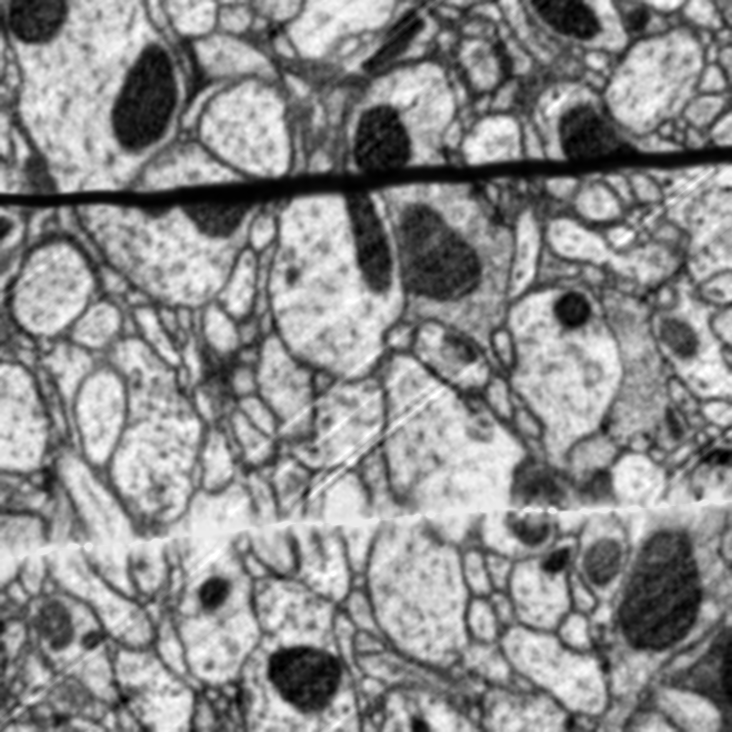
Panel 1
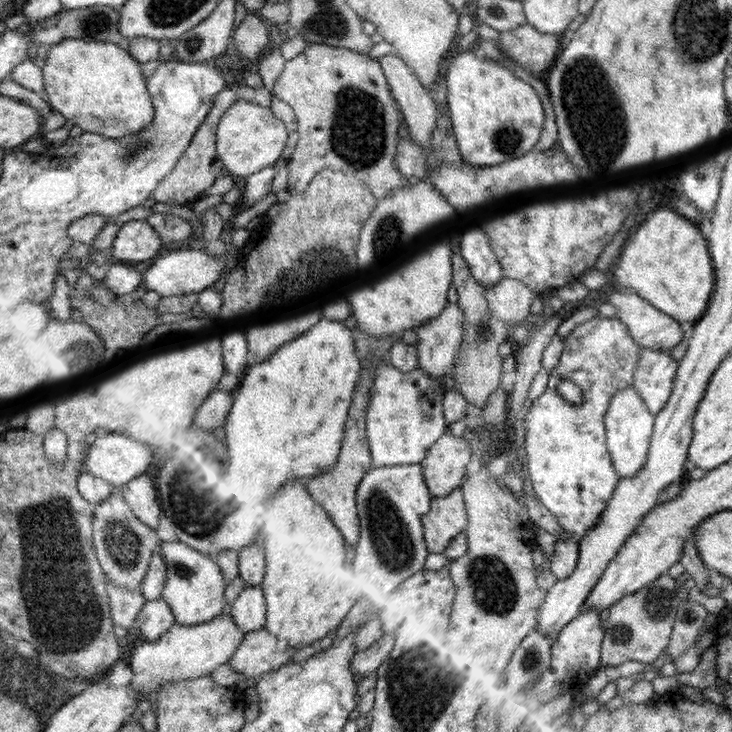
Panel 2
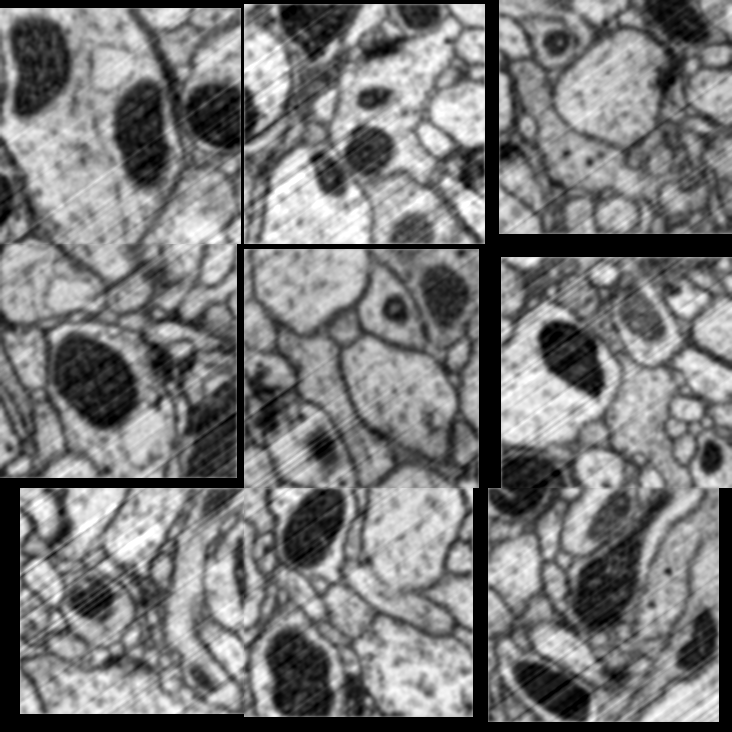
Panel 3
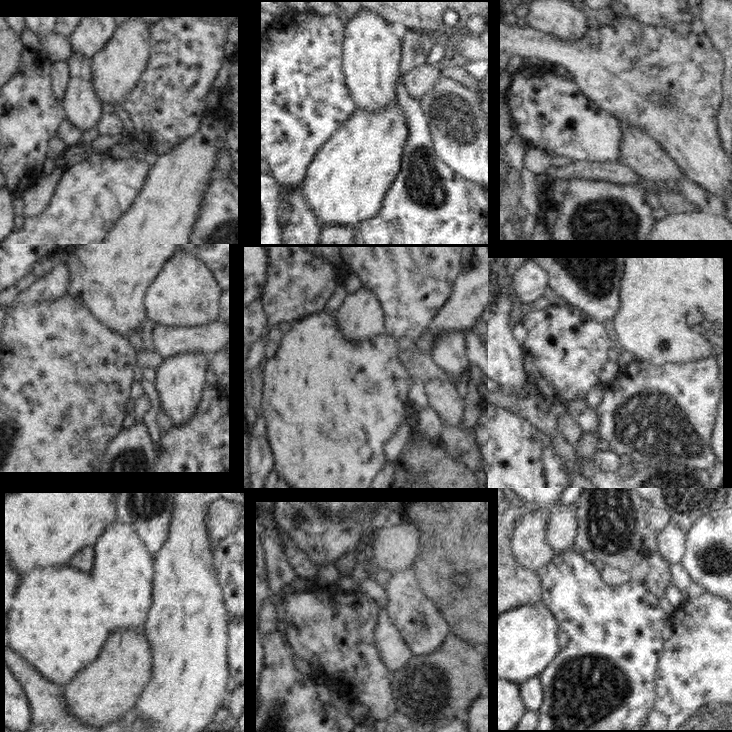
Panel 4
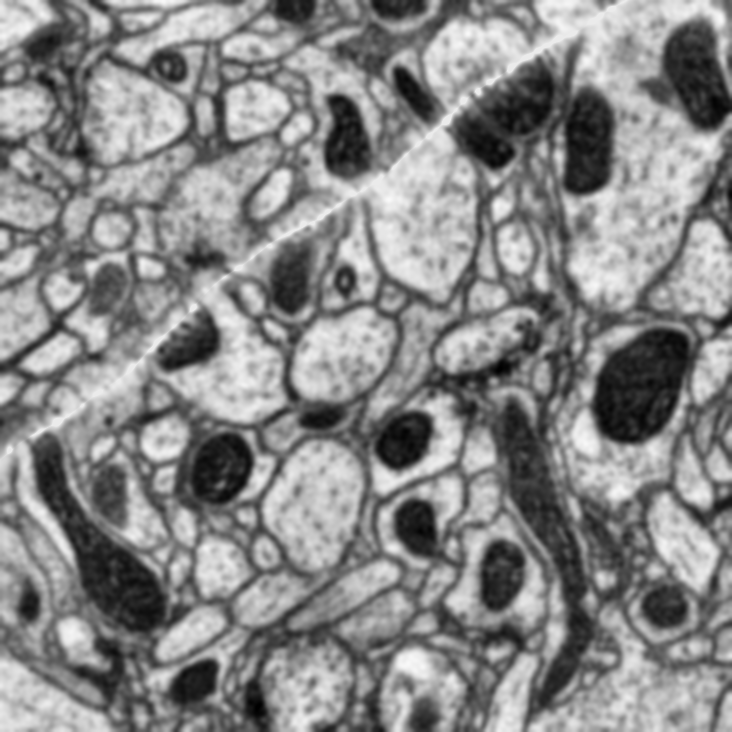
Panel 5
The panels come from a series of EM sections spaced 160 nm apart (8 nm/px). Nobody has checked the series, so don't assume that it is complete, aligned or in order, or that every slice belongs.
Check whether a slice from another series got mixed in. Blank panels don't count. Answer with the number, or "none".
4

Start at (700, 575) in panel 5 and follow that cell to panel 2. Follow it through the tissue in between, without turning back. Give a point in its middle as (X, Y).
(630, 428)

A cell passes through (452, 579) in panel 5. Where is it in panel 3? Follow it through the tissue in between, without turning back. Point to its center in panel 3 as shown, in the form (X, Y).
(299, 591)

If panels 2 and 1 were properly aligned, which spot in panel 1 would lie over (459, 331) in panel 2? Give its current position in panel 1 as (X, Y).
(265, 342)

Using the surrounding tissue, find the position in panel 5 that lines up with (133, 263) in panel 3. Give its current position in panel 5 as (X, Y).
(600, 266)

